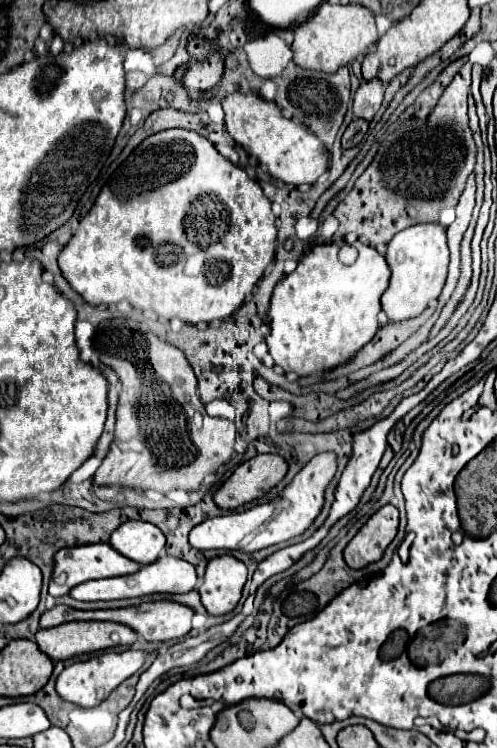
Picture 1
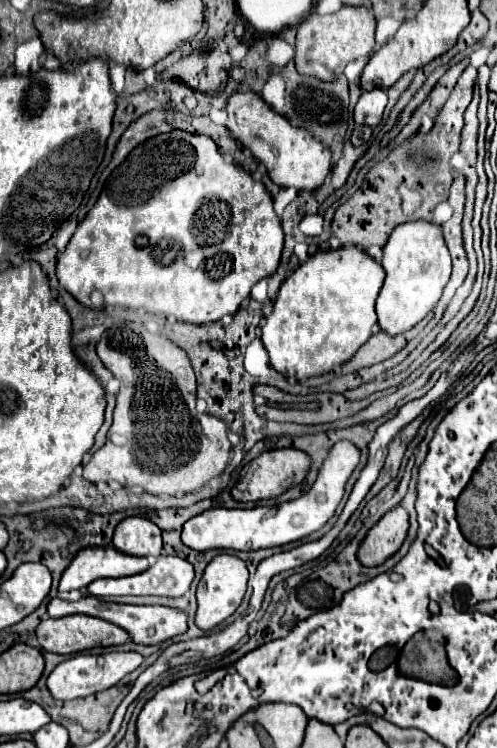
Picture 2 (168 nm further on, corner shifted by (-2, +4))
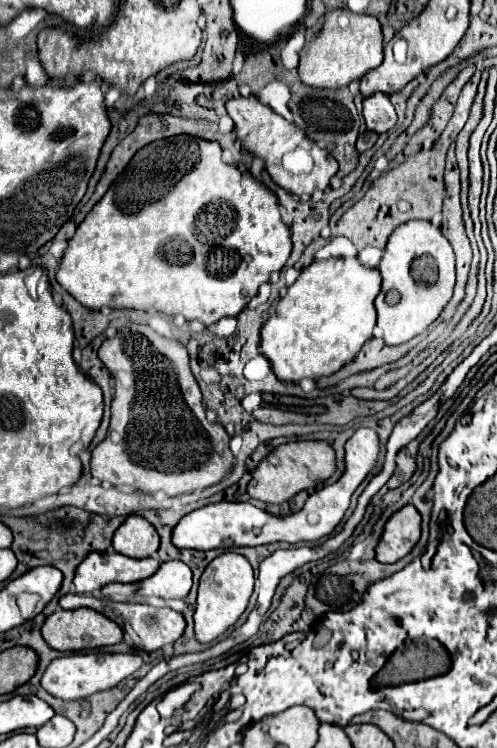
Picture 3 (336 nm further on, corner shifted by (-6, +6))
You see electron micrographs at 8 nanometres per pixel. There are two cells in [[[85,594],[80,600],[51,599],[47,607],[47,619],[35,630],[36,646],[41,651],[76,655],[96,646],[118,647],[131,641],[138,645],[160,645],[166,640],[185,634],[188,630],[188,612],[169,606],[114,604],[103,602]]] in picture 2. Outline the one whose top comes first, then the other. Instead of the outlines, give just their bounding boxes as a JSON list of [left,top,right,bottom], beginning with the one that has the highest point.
[[47,594,189,645],[35,614,131,655]]

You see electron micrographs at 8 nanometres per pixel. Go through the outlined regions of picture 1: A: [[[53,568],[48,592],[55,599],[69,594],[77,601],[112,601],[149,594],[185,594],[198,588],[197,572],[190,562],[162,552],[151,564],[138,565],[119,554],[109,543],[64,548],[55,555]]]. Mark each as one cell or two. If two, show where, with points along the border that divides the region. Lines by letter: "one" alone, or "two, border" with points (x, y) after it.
A: two, border (141, 565), (133, 573), (127, 575), (84, 581), (76, 585), (69, 593)

